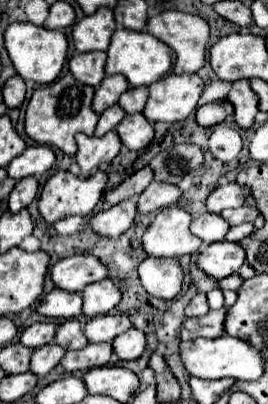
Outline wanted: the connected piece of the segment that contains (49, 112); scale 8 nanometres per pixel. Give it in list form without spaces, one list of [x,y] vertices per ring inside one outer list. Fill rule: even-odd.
[[[65,73],[57,81],[35,89],[35,93],[33,93],[33,97],[27,105],[27,111],[25,111],[25,131],[27,131],[27,135],[41,145],[57,147],[67,155],[75,155],[77,153],[75,133],[81,131],[85,135],[93,135],[97,119],[99,119],[99,115],[91,109],[93,93],[95,93],[93,87],[77,83],[71,73]]]

